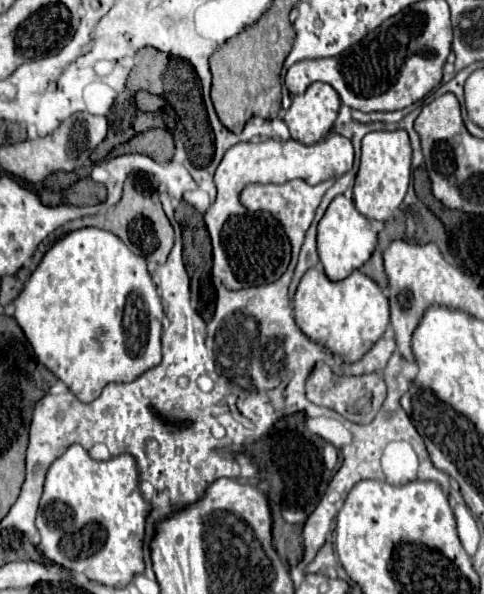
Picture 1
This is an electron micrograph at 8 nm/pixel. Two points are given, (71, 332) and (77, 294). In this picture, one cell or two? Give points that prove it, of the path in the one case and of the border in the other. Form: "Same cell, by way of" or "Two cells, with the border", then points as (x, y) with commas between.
Same cell, by way of (78, 316)

